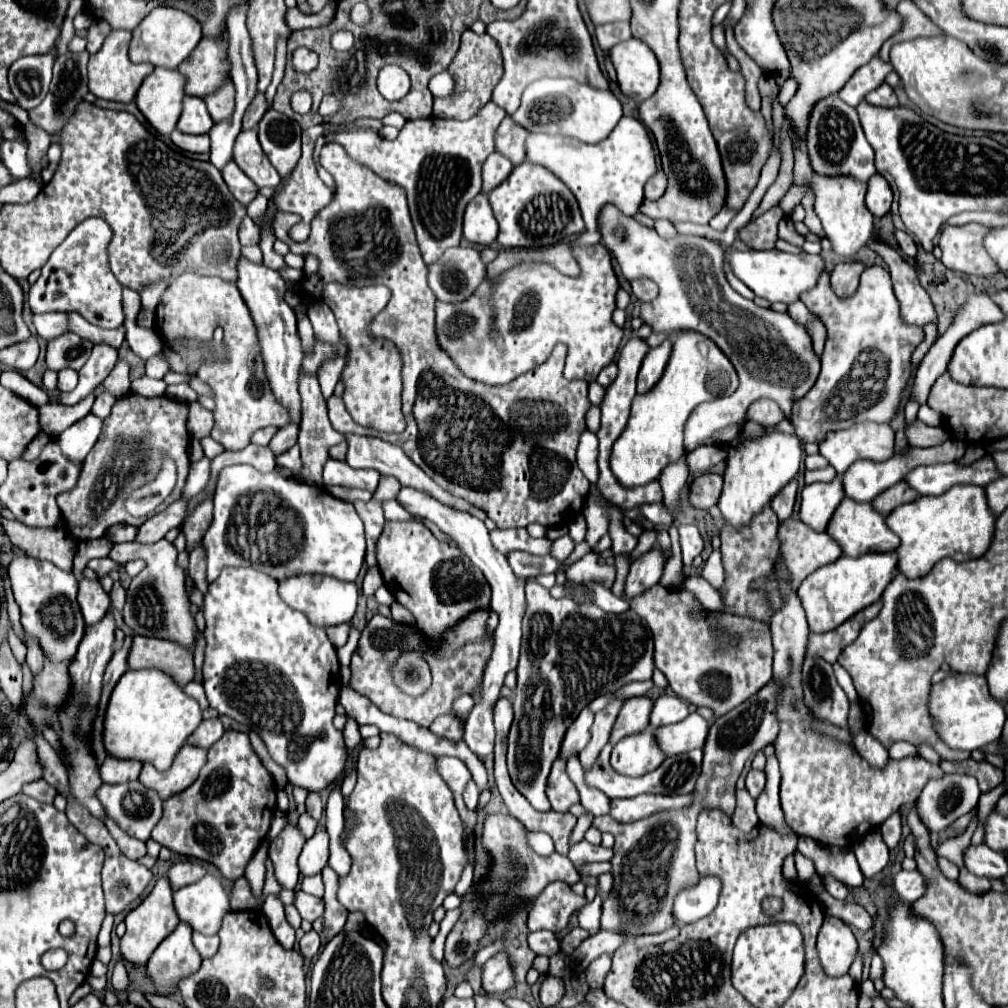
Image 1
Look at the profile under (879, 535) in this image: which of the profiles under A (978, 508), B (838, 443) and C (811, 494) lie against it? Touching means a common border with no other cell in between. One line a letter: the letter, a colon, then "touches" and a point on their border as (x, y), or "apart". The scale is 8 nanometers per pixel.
A: touches (893, 533)
B: apart
C: touches (833, 514)

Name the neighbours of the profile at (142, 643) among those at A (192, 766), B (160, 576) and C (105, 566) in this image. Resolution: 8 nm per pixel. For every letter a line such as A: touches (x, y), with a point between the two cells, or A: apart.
A: apart
B: touches (165, 639)
C: apart

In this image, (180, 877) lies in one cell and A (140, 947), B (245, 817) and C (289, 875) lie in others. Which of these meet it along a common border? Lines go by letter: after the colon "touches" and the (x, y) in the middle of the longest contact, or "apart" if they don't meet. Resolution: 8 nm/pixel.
A: touches (169, 881)
B: touches (194, 858)
C: apart

